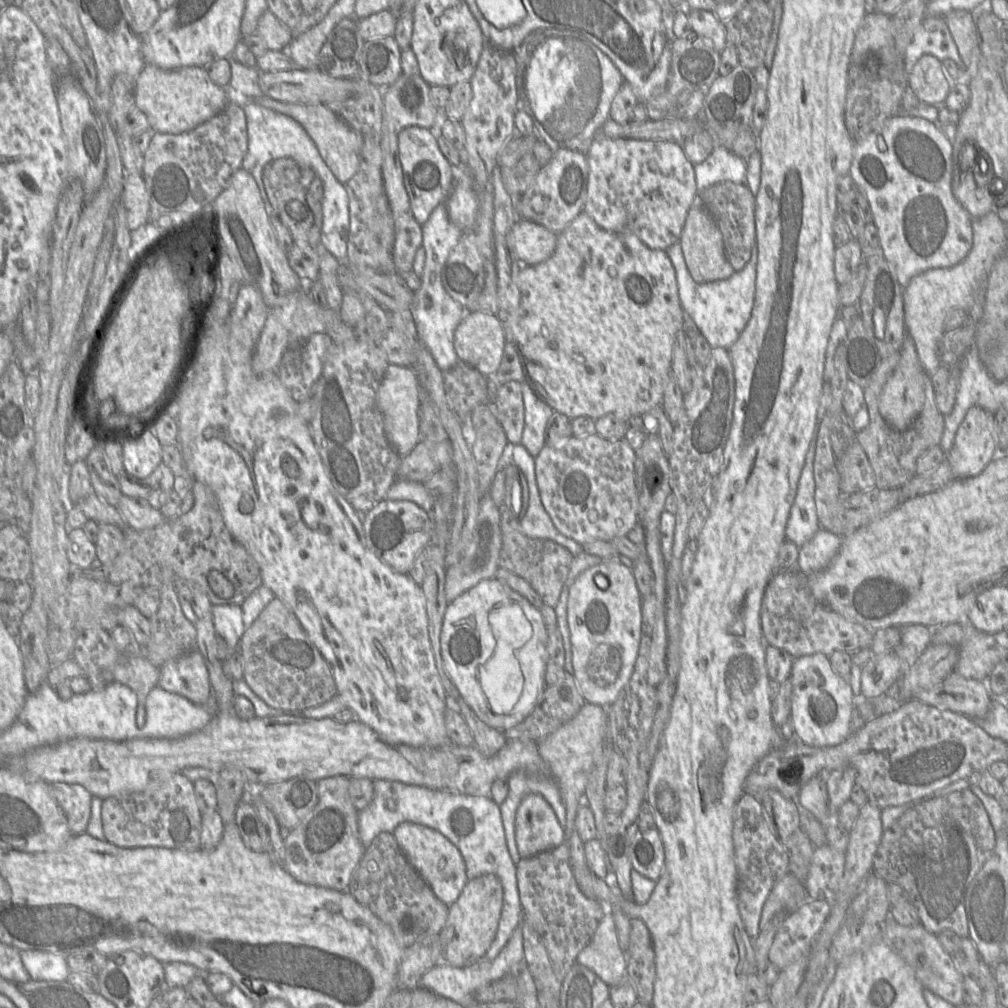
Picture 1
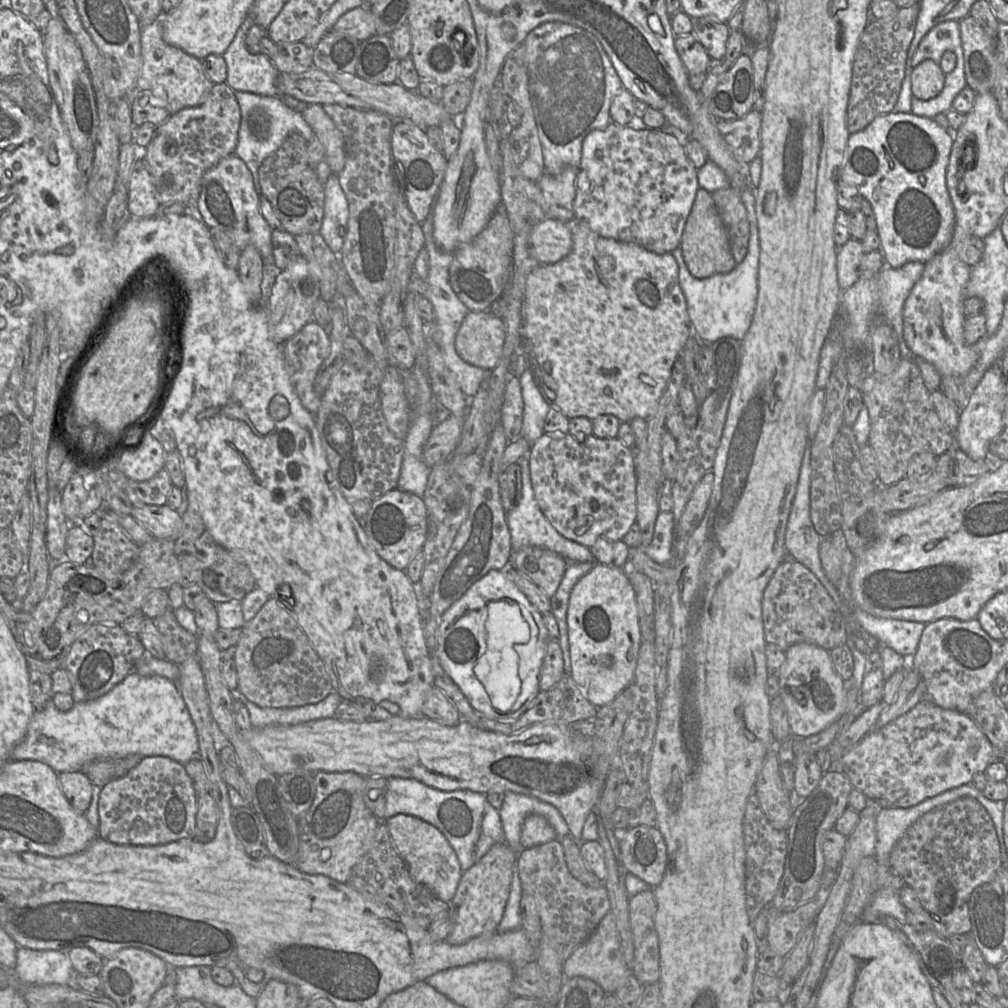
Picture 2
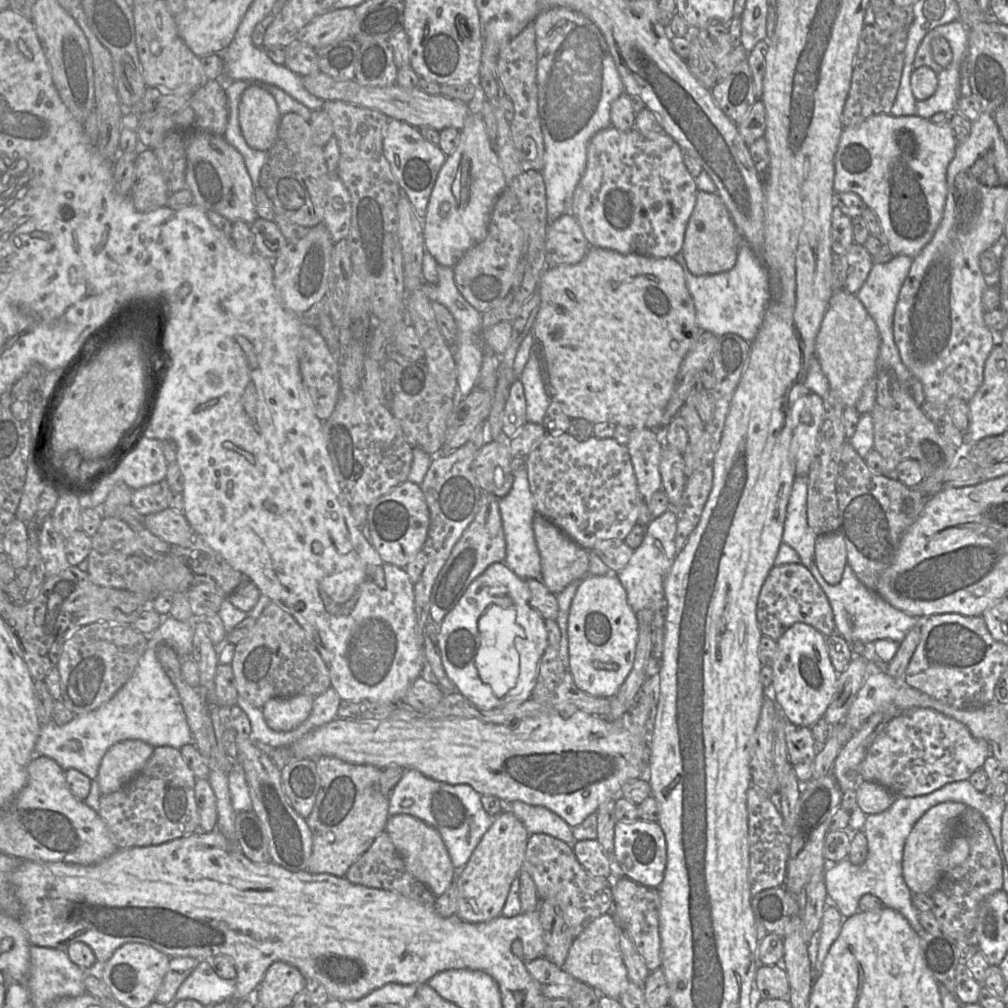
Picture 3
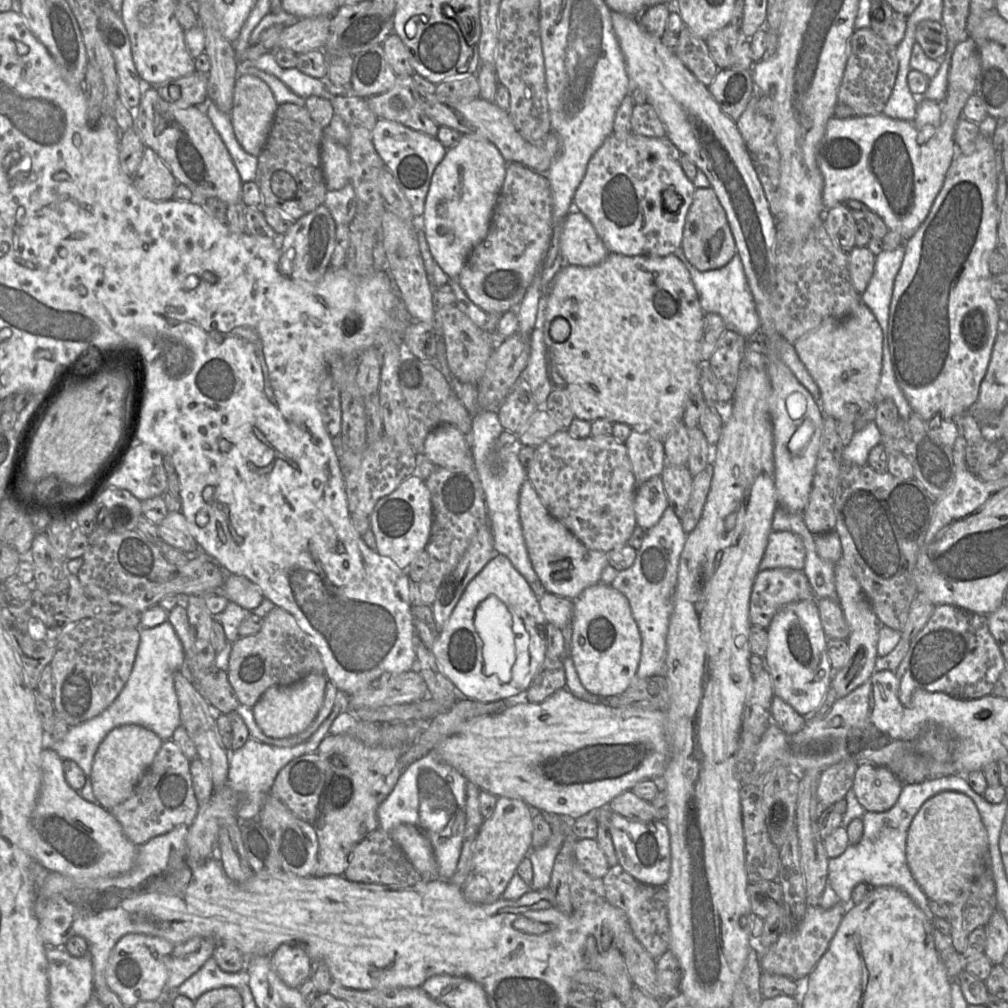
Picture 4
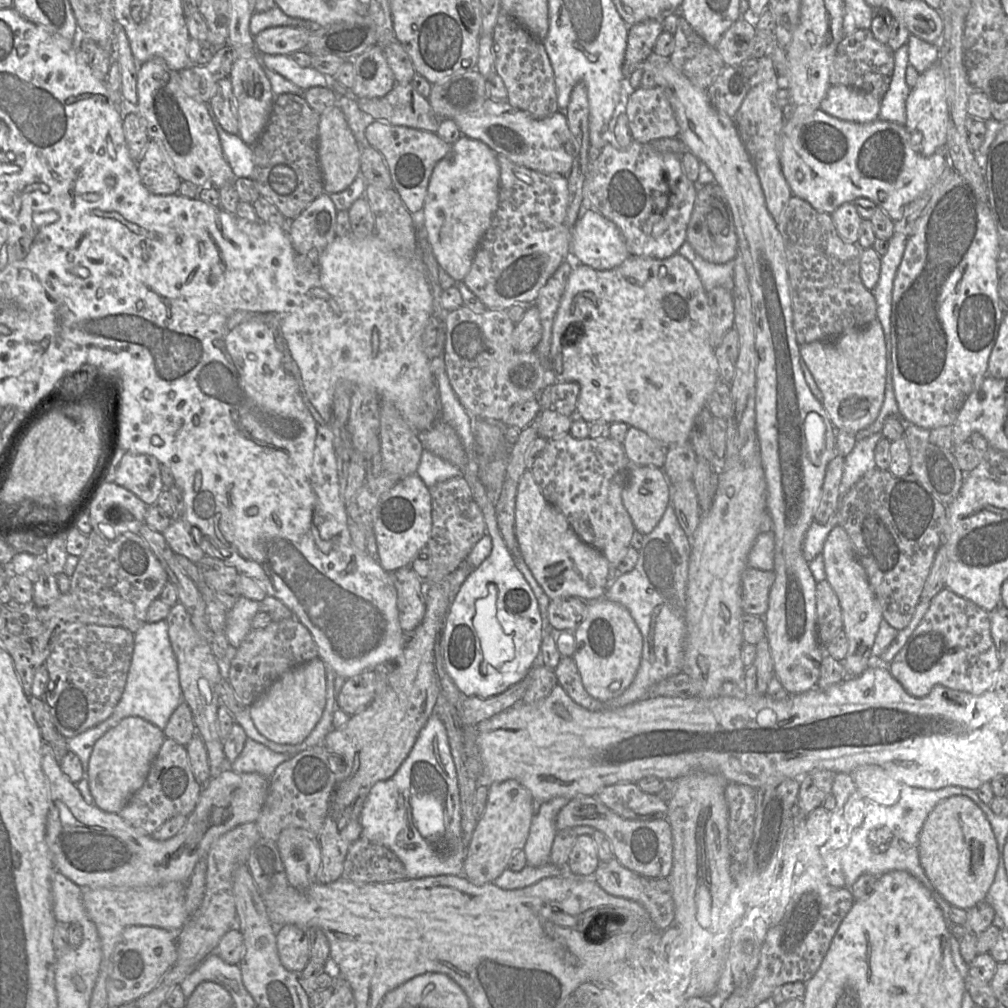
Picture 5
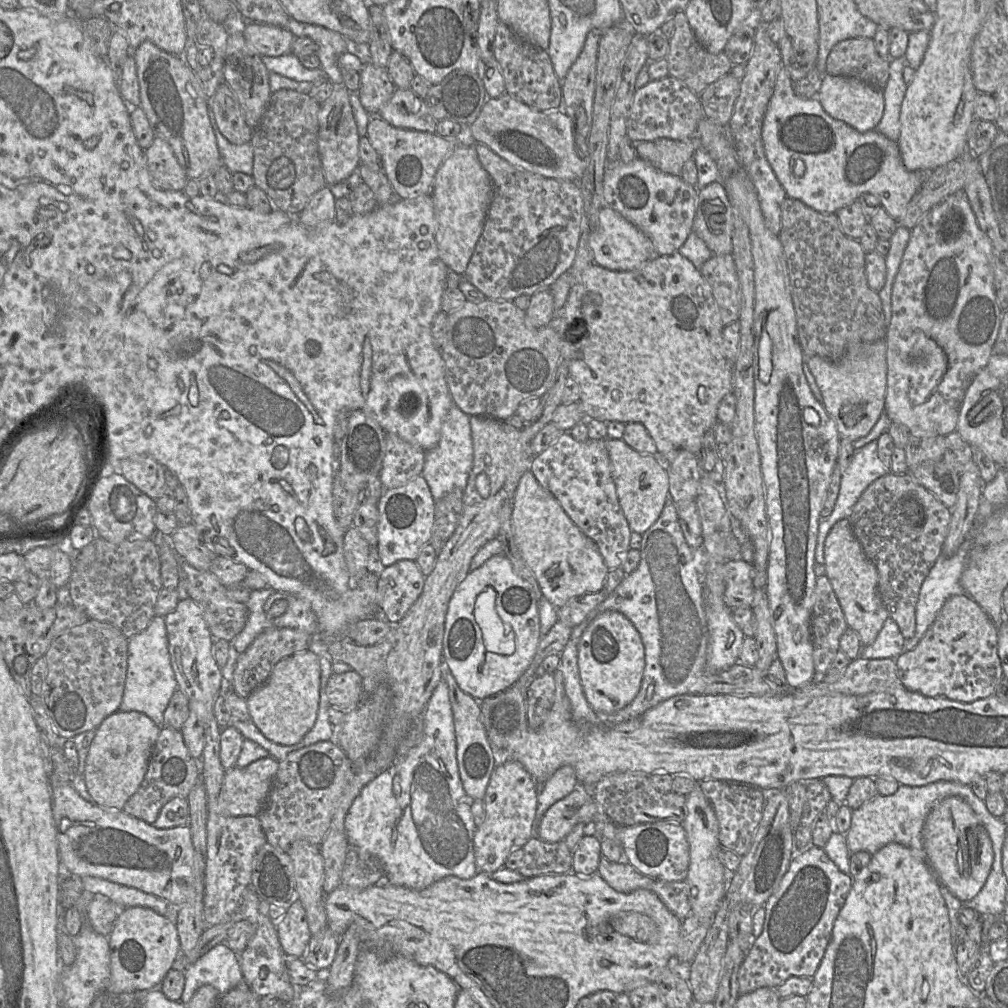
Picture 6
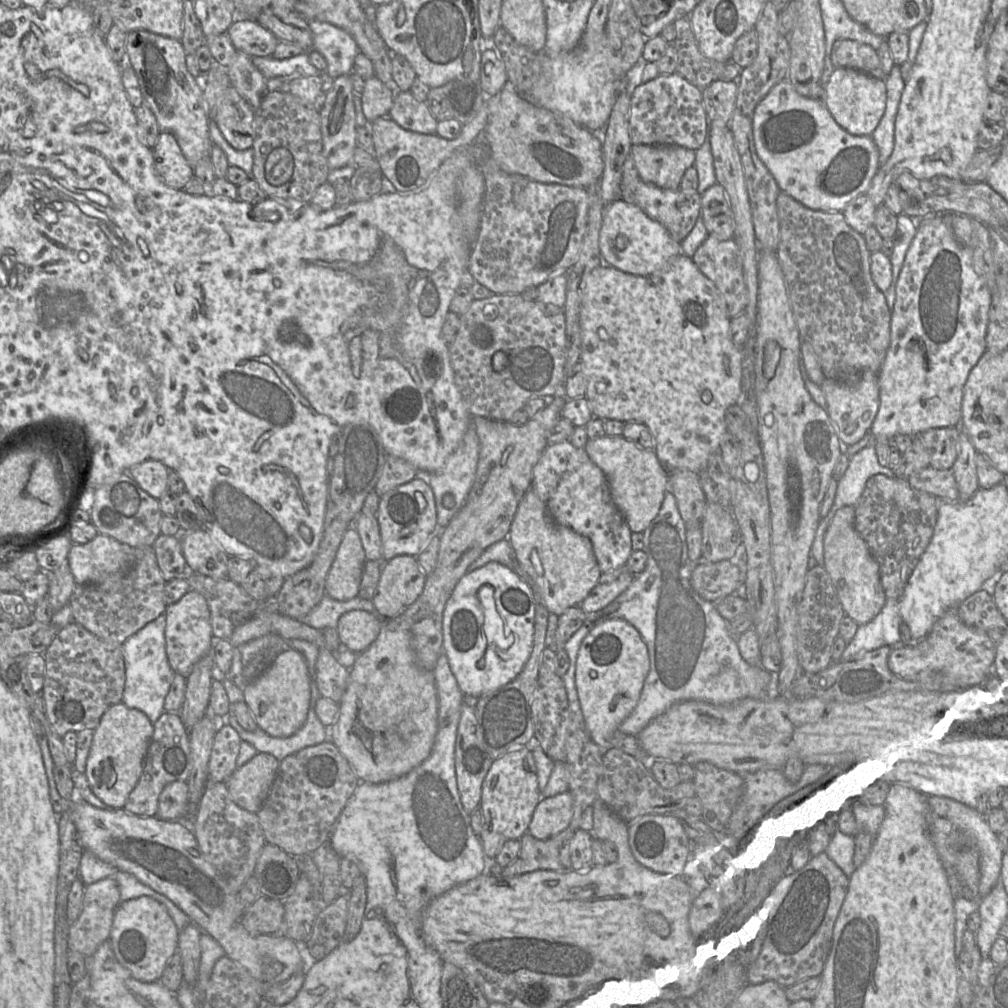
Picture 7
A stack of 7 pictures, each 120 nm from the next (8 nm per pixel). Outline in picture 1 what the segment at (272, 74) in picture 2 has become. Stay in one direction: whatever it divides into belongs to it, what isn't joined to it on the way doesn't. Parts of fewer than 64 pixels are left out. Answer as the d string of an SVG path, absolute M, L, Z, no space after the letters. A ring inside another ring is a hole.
M232 57L223 59L228 59L231 67L231 79L227 89L237 102L245 104L264 95L259 86L260 70L257 67L244 66Z

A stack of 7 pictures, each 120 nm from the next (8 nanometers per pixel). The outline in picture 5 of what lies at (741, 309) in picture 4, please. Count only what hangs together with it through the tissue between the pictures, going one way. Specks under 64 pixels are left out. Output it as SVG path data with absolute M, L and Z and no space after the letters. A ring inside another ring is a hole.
M687 241L682 244L677 253L694 267L706 292L720 286L733 289L733 261L723 264L710 263L701 258Z

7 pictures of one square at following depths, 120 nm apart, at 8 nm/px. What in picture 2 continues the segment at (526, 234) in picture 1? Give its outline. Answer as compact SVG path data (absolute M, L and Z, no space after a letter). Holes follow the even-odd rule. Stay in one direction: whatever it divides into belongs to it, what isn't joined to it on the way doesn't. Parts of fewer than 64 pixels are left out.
M544 218L533 228L530 245L532 254L540 265L562 260L572 249L571 224Z

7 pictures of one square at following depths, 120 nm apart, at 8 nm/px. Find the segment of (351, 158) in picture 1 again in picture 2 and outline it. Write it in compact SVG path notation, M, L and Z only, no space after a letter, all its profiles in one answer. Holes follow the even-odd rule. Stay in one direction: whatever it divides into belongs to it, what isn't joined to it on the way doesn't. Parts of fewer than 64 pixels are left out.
M311 104L300 112L311 127L314 135L324 146L324 159L332 173L338 175L345 165L345 149L342 134L332 119L325 113L322 105Z

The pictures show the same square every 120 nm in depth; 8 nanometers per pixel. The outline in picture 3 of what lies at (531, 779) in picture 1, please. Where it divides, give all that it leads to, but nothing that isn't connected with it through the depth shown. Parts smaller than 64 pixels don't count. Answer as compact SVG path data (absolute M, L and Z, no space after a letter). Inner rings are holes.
M519 800L504 805L505 809L511 811L523 823L529 834L548 834L569 845L575 842L571 826L548 808Z

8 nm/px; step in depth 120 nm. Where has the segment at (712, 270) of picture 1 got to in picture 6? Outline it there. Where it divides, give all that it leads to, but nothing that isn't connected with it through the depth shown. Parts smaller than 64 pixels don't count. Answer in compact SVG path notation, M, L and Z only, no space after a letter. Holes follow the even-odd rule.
M722 181L698 192L692 231L714 255L732 253L733 213Z

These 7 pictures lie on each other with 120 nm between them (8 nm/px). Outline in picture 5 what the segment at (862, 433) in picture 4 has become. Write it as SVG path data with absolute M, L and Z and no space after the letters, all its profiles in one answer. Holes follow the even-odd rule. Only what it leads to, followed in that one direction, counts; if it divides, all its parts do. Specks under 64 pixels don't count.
M879 432L856 441L853 450L845 457L839 488L840 500L866 473L876 469L875 447L882 437Z

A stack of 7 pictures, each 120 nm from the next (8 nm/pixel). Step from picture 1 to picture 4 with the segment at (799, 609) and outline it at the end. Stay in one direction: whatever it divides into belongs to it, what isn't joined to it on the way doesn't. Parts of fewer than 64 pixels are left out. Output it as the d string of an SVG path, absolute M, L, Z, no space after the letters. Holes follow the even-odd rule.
M790 568L761 570L752 586L750 622L767 630L774 616L785 606L809 599L816 599L816 596L803 571Z

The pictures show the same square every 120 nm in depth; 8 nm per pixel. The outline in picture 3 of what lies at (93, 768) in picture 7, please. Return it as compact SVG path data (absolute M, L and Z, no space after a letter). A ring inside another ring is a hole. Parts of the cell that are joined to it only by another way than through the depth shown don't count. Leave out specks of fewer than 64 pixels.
M137 739L122 740L112 745L102 757L96 777L101 794L115 792L128 784L142 770L153 749Z

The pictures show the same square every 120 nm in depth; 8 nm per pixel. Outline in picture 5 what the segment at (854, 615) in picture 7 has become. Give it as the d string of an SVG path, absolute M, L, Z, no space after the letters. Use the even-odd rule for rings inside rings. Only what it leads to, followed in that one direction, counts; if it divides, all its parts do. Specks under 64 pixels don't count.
M837 525L831 530L824 543L822 555L826 573L826 581L828 581L838 597L843 618L843 632L849 642L847 656L841 662L845 667L848 677L858 677L864 673L868 667L884 666L882 665L880 659L874 659L872 657L873 645L879 631L881 621L883 621L881 606L871 589L865 570L855 556L851 540L842 526Z

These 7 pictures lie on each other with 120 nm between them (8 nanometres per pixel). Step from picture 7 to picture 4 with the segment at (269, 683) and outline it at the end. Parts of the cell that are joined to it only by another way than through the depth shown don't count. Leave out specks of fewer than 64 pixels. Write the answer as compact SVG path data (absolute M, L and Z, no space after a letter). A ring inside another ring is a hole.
M311 673L290 686L272 686L252 707L257 726L269 738L283 739L306 730L316 718L324 701L328 678L324 673Z

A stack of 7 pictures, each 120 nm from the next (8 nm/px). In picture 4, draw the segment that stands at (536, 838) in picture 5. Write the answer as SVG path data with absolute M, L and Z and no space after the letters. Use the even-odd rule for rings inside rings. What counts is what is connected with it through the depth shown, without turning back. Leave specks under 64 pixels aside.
M552 829L552 835L547 844L537 849L531 849L527 854L533 869L533 879L530 885L532 890L542 890L549 886L555 858L567 833L569 832L565 829L563 831Z

